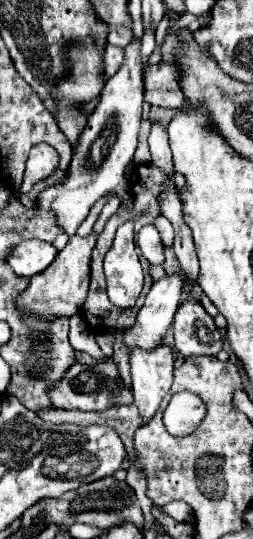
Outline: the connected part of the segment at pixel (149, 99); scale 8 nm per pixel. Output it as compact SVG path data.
M145 64L143 70L143 94L145 102L161 108L181 108L185 102L183 90L175 80L179 68L171 64Z

